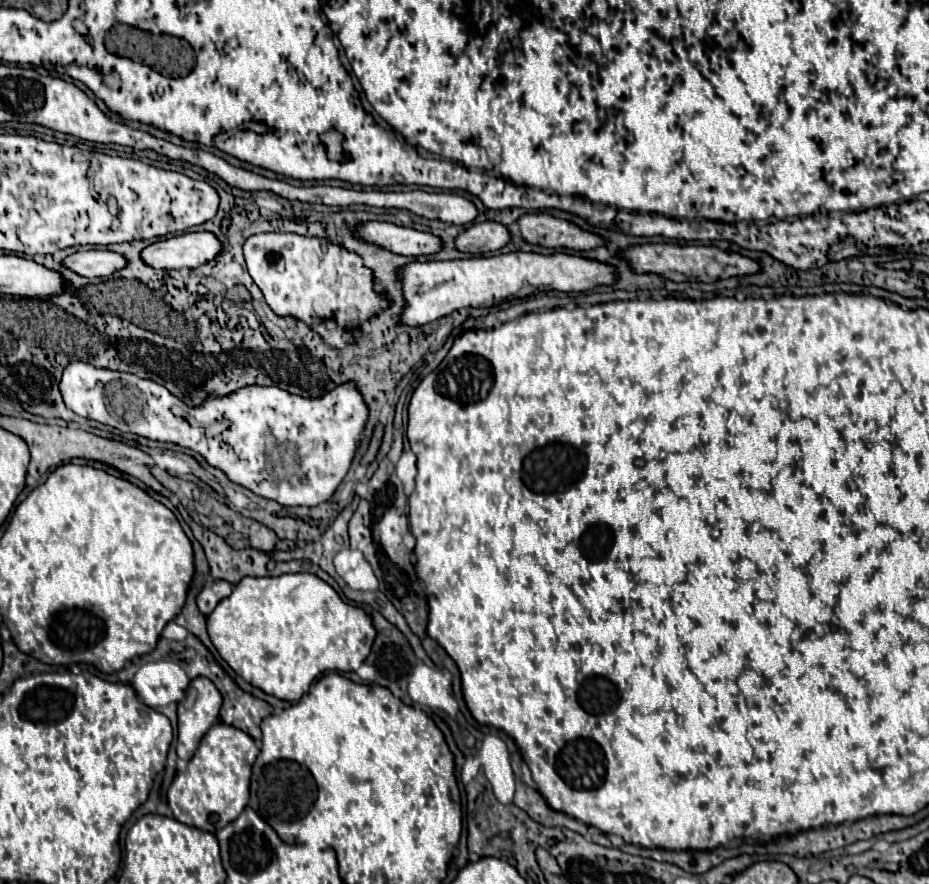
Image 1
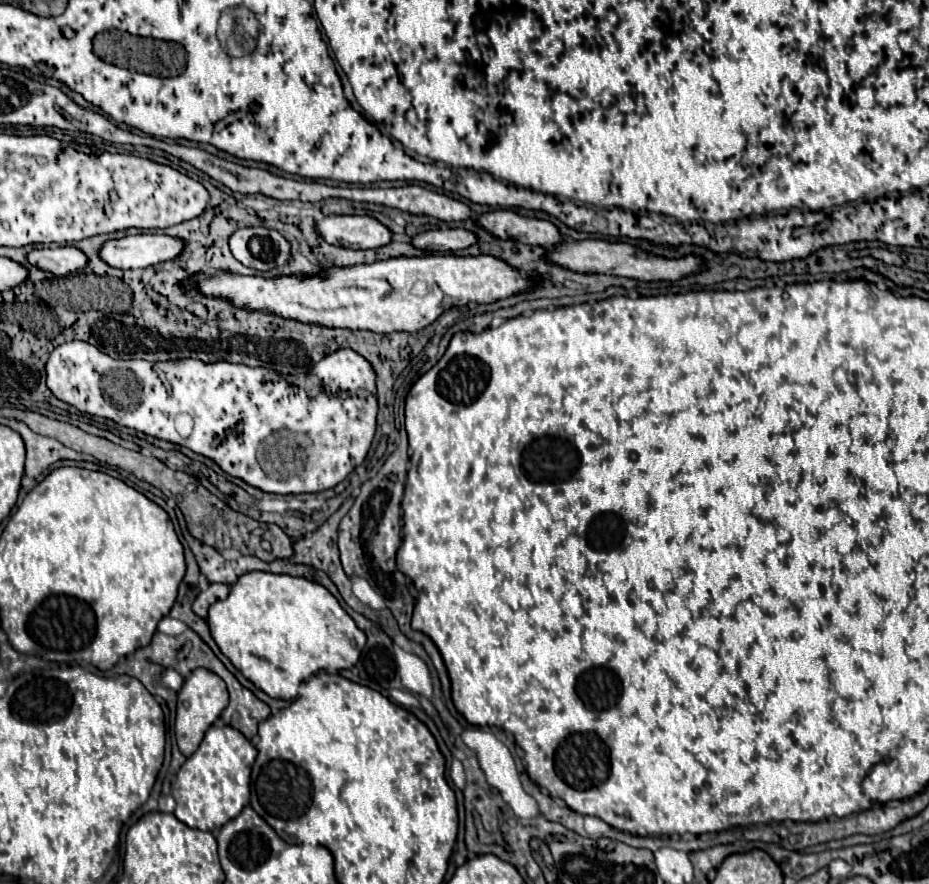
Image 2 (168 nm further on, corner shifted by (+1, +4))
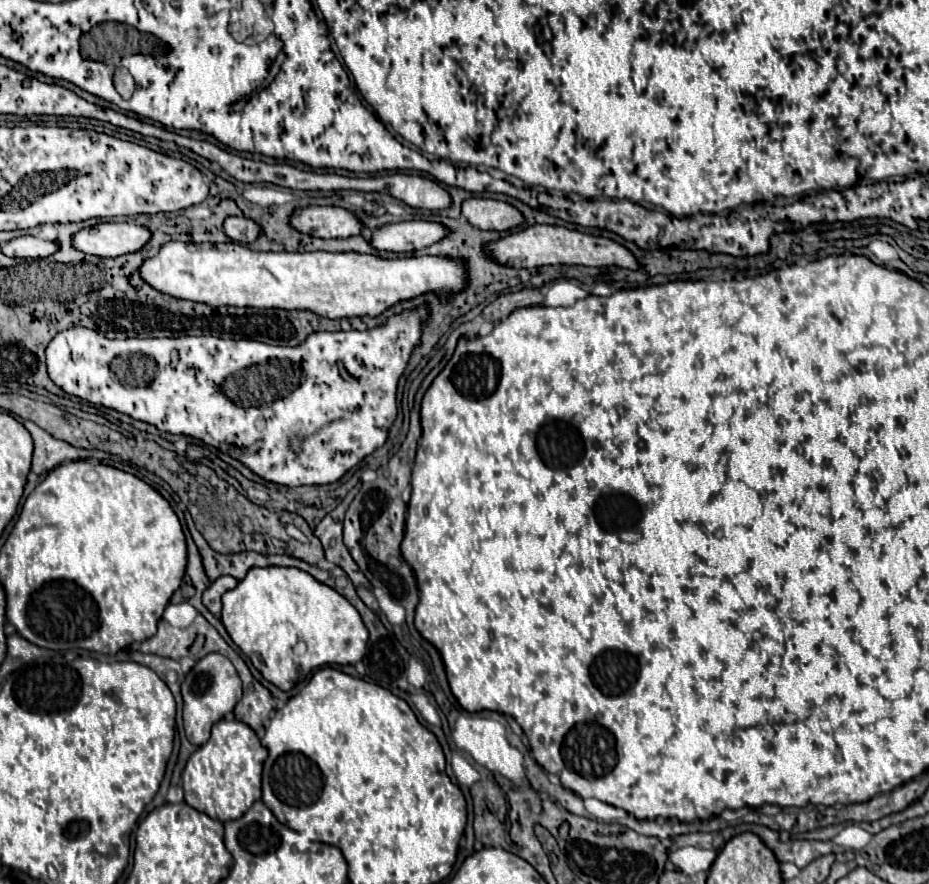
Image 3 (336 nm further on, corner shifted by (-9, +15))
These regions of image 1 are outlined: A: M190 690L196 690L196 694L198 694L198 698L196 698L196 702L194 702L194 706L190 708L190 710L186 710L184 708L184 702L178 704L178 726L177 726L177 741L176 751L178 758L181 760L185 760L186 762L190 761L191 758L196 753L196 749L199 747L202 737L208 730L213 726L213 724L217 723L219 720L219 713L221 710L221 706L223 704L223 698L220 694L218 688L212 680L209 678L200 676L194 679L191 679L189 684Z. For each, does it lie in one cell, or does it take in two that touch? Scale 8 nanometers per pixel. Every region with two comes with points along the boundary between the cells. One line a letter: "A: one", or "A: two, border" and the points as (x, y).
A: one

